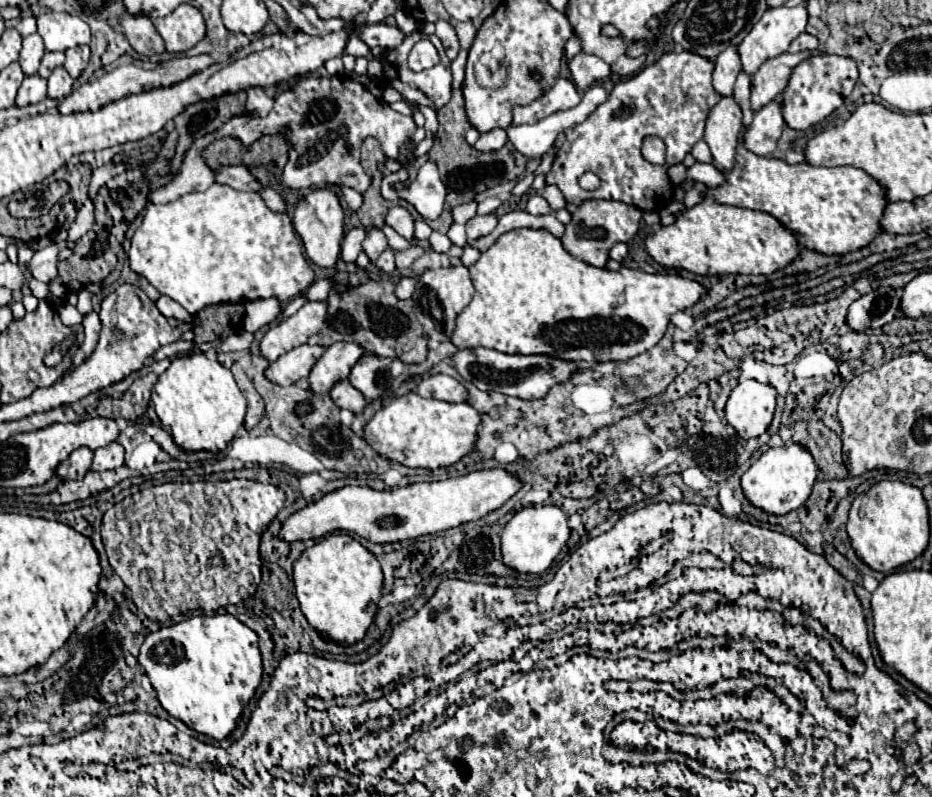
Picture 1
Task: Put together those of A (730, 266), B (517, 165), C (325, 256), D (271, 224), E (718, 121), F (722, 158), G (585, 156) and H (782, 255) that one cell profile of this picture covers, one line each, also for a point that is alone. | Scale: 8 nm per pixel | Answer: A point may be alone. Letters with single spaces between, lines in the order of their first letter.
A H
B
C
D
E F
G

